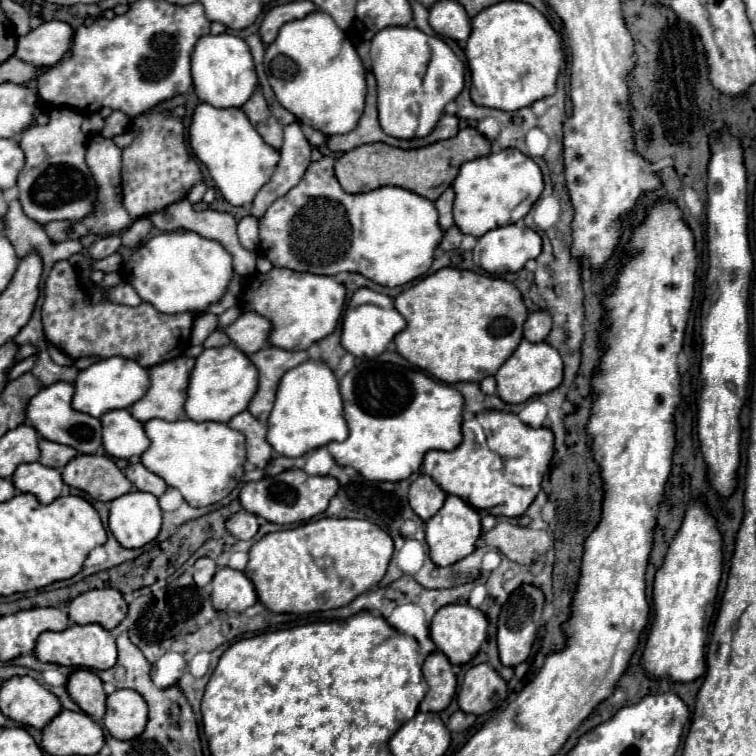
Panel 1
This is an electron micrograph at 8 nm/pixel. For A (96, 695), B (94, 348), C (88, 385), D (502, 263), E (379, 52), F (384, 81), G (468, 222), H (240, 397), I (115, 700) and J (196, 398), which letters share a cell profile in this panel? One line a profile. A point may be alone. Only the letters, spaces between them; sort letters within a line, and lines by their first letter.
A
B
C
D
E F
G
H J
I

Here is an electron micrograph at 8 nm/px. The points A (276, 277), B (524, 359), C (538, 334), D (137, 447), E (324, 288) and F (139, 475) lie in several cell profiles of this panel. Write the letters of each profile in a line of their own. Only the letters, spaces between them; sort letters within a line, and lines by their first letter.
A E
B
C
D
F

